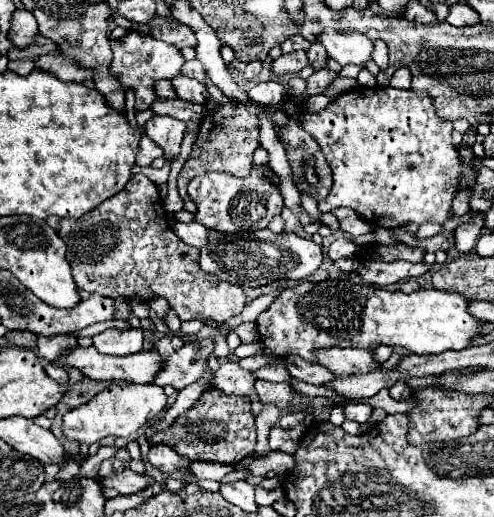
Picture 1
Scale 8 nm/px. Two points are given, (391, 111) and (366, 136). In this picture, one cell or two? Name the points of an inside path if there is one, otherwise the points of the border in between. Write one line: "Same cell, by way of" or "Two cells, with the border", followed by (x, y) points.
Same cell, by way of (379, 123)

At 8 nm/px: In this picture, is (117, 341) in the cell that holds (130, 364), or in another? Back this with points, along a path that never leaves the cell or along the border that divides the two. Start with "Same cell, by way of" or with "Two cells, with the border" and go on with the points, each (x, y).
Two cells, with the border (93, 346), (95, 346), (99, 350), (99, 353), (119, 357), (140, 353), (141, 351), (144, 351), (149, 348)

